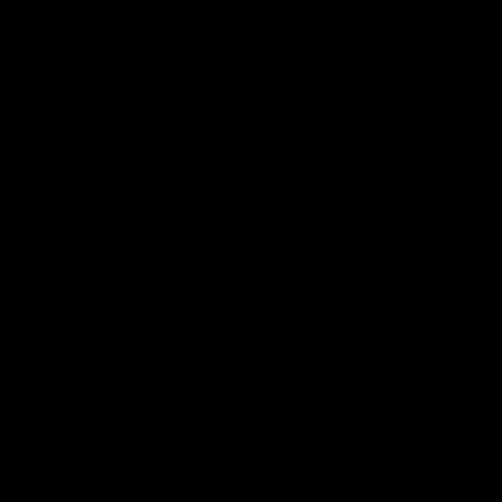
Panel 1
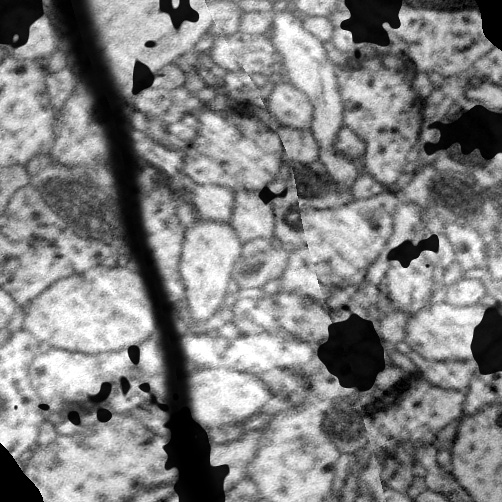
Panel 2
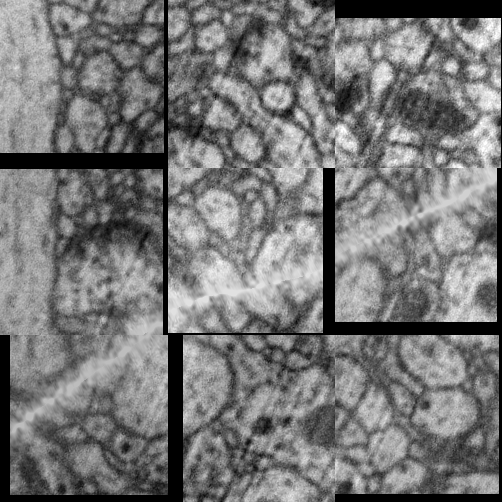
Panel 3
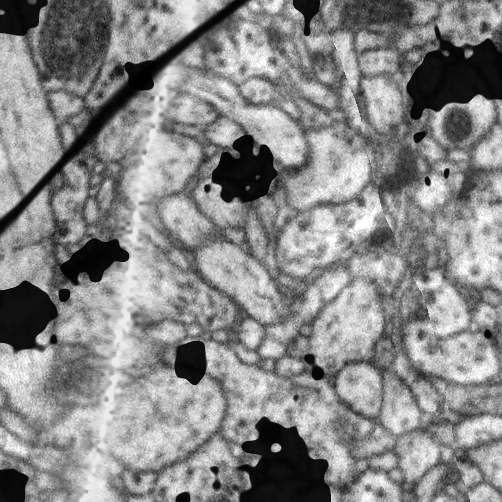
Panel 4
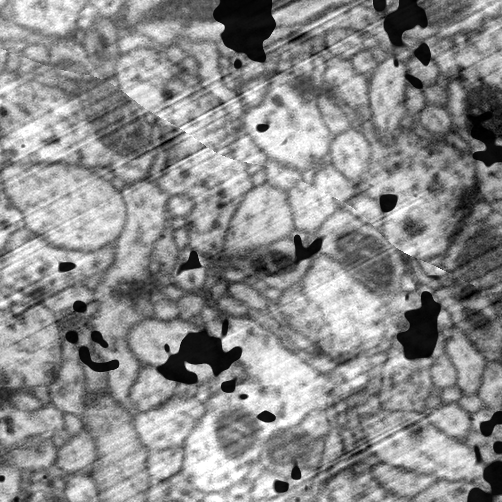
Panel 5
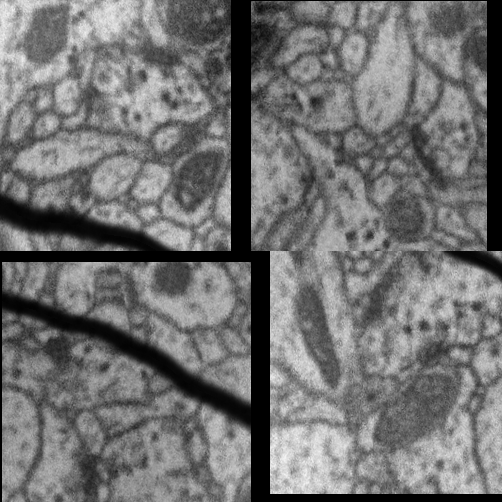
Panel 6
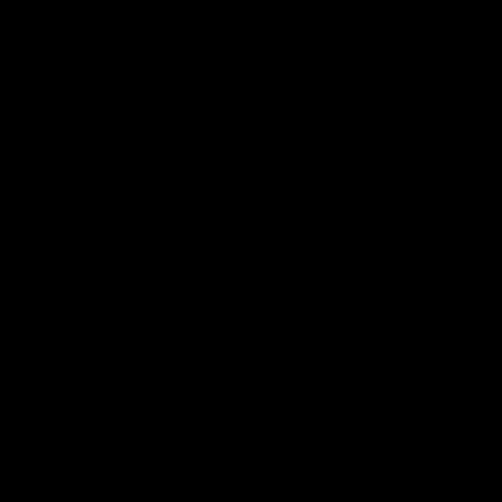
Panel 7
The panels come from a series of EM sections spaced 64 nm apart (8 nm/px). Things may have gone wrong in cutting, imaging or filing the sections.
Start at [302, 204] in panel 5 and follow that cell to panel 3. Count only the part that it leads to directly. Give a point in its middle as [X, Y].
[221, 210]

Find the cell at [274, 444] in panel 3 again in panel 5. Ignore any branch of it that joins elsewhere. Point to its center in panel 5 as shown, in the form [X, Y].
[123, 298]

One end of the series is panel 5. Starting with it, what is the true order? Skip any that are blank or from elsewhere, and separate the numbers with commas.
5, 6, 2, 4, 3

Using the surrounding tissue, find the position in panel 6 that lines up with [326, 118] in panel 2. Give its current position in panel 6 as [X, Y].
[137, 146]

